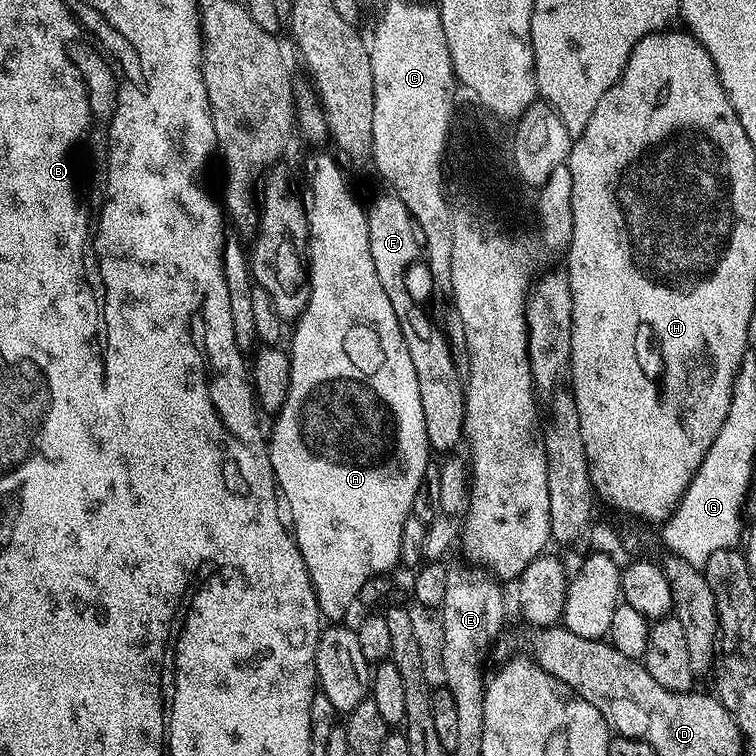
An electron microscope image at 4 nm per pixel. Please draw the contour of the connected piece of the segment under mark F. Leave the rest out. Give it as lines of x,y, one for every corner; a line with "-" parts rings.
395,198
376,200
367,205
370,258
374,262
374,274
390,298
390,306
397,315
406,350
410,350
410,362
414,362
414,374
418,374
418,394
422,394
422,418
426,418
426,438
433,453
448,454
464,436
464,390
461,369
457,368
448,346
448,337
443,327
432,325
432,320
423,312
421,305
410,298
406,290
406,278
412,263
422,256
422,241
415,219
409,210

